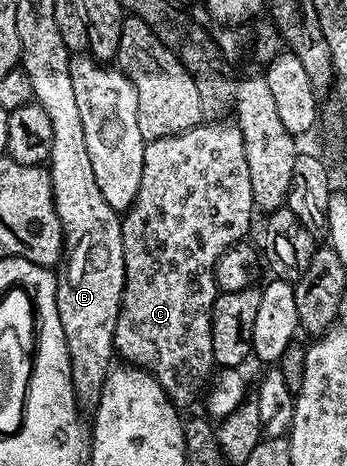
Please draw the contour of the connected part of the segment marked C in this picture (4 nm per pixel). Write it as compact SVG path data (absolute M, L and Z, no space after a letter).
M222 118L217 122L203 122L189 128L186 132L178 132L174 136L165 136L159 140L147 143L144 150L144 174L140 174L140 190L134 199L134 205L125 213L122 221L122 241L124 242L124 266L126 267L126 281L120 314L116 318L116 334L114 335L114 350L119 357L122 356L127 365L137 366L151 372L160 382L175 408L185 410L189 404L203 399L204 393L212 379L216 365L212 354L212 310L214 299L220 295L220 289L214 277L214 267L224 250L231 248L247 235L250 228L250 219L256 213L256 205L252 198L252 174L248 172L248 158L244 148L244 138L237 123Z

